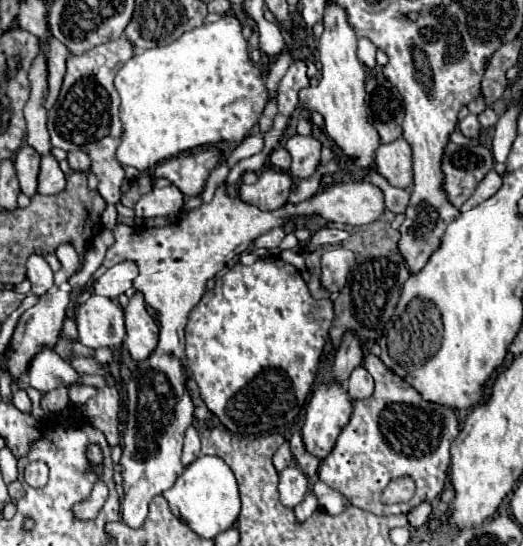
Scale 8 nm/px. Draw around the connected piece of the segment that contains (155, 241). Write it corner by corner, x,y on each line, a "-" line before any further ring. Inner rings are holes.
335,183
325,187
301,203
285,203
275,211
261,211
257,205
247,205
239,197
229,197
225,187
215,191
211,203
203,203
193,209
185,219
169,223
167,227
129,227
117,225
113,229
115,243
107,249
105,267
113,267
123,261
135,261
139,275
133,287
143,293
145,303
151,305
159,315
159,345
149,359
137,365
127,385
127,429
123,435
123,505
121,519
137,529
143,525
147,505
155,495
161,495
175,483
175,477
183,473
181,451
185,431
193,423
193,401
185,387
185,325
191,309
201,301
205,283
217,275
227,261
241,255
251,247
255,237
283,227
287,221
297,217
321,215
325,221
343,225
367,225
381,217
385,211
383,193
371,183

